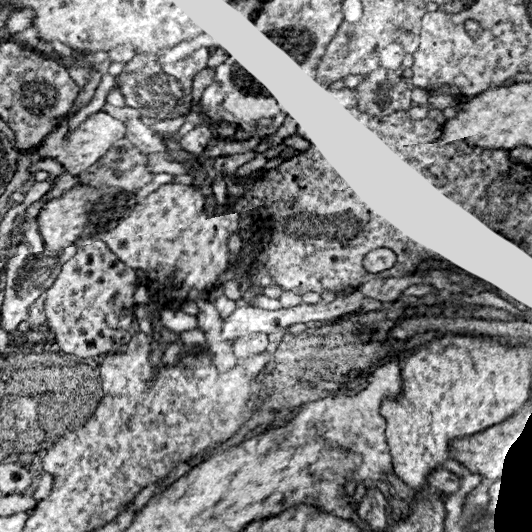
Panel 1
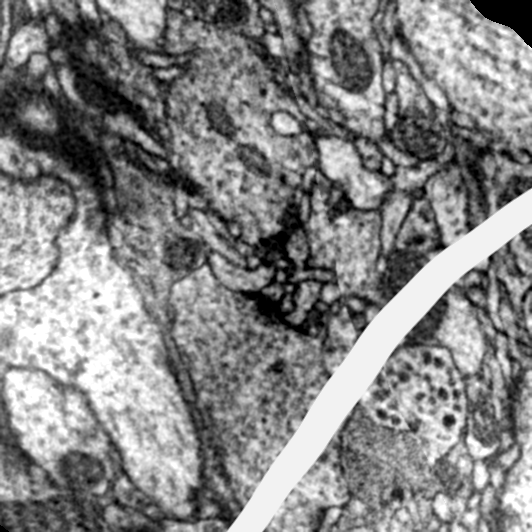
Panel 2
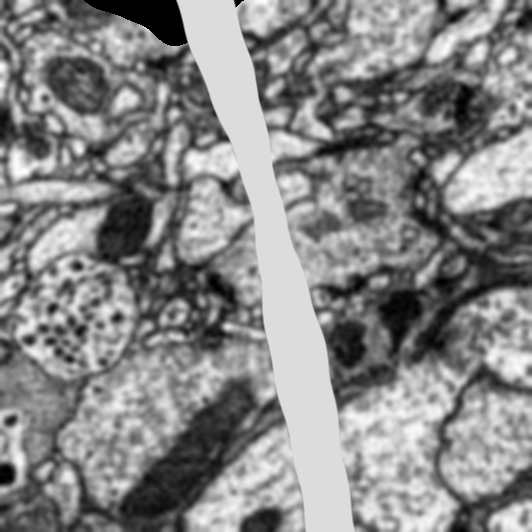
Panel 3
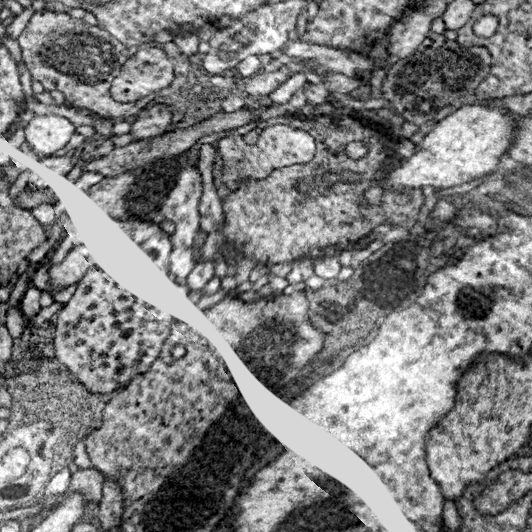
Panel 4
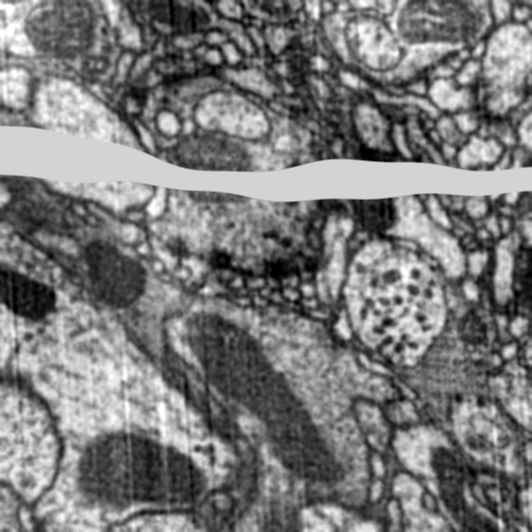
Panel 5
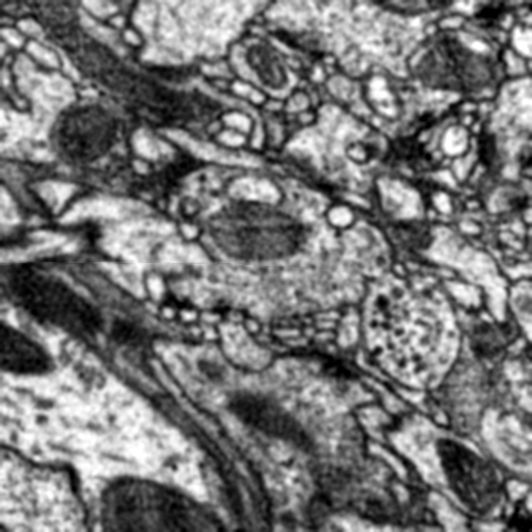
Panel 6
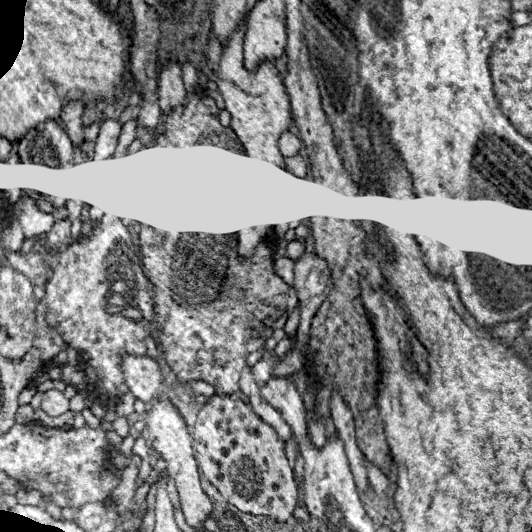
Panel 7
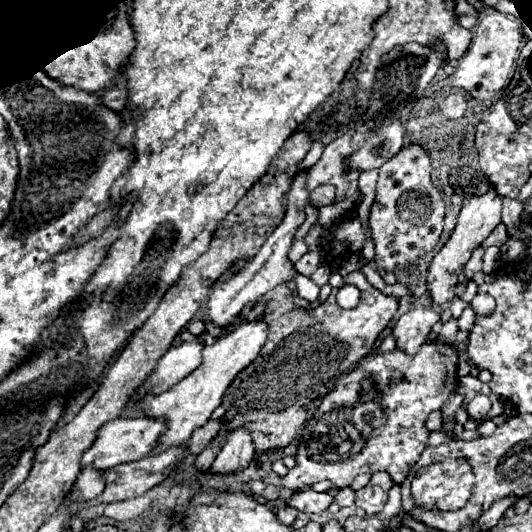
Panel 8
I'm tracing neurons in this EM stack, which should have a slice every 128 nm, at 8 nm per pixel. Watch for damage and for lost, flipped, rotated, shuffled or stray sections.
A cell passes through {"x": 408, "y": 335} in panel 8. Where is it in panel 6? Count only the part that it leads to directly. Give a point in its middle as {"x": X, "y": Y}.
{"x": 399, "y": 199}

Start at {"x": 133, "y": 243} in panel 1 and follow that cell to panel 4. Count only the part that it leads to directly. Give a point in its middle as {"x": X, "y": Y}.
{"x": 282, "y": 145}

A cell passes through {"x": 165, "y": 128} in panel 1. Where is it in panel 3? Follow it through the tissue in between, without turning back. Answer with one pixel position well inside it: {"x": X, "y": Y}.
{"x": 180, "y": 138}

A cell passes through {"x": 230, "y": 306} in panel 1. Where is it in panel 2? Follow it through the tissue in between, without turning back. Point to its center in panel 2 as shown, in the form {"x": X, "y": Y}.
{"x": 253, "y": 281}

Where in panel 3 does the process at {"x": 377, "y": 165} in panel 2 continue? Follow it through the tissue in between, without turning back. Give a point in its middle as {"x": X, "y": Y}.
{"x": 281, "y": 117}

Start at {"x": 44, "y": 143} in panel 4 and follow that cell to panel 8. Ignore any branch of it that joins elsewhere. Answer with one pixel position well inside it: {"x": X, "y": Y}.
{"x": 478, "y": 405}

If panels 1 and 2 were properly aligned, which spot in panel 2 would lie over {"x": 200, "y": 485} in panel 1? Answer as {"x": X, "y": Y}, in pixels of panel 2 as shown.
{"x": 179, "y": 407}

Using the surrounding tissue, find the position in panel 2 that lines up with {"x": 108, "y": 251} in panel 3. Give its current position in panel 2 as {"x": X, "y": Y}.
{"x": 426, "y": 340}

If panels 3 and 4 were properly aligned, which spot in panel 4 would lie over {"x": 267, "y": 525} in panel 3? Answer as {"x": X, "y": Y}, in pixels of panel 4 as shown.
{"x": 297, "y": 529}

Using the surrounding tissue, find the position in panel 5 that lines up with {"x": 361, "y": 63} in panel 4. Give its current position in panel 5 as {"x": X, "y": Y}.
{"x": 150, "y": 18}

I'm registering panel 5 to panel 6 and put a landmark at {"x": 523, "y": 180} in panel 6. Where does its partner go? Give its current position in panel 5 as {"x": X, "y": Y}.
{"x": 502, "y": 143}

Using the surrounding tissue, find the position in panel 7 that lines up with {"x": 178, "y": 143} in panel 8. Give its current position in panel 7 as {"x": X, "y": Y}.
{"x": 447, "y": 330}

